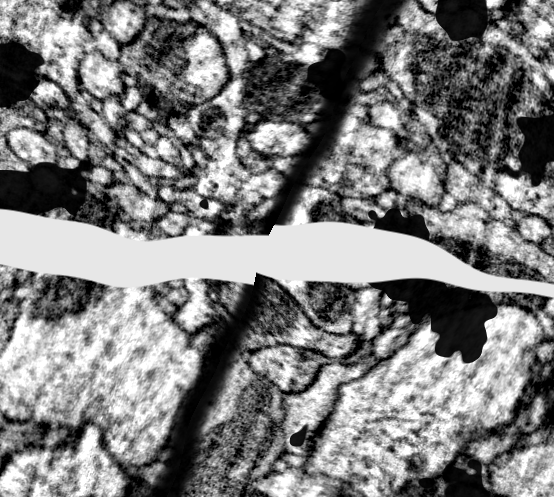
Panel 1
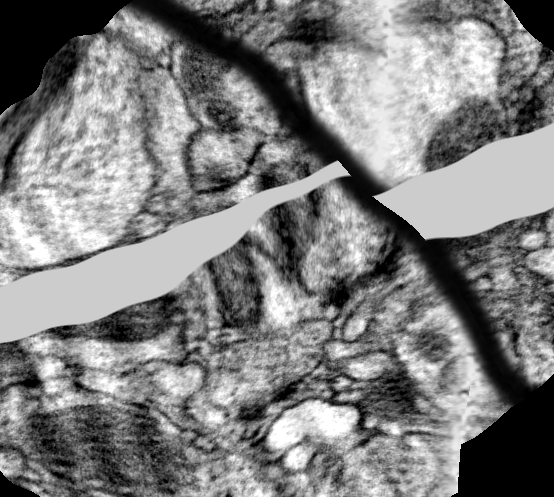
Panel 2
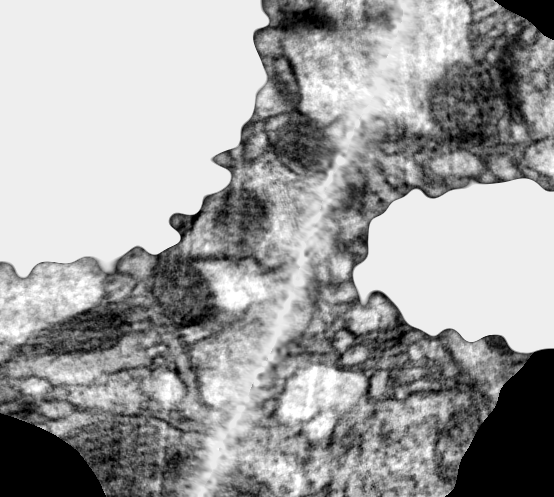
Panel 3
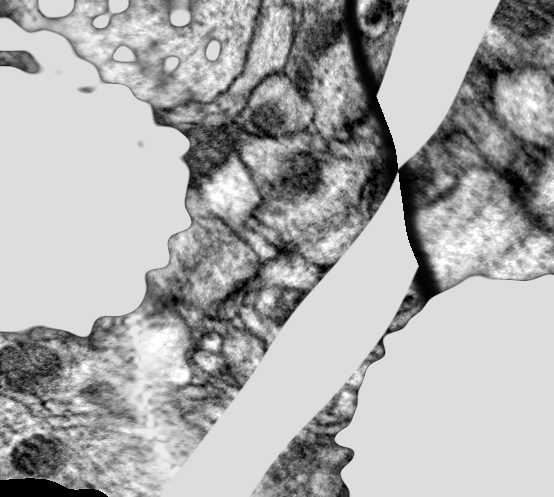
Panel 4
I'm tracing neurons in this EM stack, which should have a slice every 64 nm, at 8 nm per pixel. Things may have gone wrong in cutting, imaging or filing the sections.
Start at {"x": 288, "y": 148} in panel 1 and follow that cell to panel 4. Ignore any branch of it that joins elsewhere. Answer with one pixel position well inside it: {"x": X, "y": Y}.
{"x": 246, "y": 354}

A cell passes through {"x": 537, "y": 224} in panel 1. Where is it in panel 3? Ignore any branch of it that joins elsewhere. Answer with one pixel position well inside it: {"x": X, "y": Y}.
{"x": 36, "y": 387}

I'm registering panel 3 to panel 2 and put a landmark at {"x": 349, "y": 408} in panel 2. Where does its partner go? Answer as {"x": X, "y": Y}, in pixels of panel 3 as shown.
{"x": 355, "y": 373}

